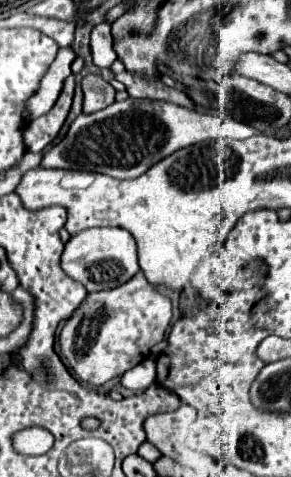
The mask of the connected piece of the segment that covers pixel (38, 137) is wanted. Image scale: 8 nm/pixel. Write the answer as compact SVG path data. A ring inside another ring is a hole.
M70 76L66 82L64 82L64 88L62 88L62 94L58 98L58 102L54 104L54 108L32 120L28 124L28 128L24 130L24 146L30 150L30 152L42 152L62 130L64 122L66 122L66 116L70 112L70 106L72 106L72 96L74 96L74 76Z

